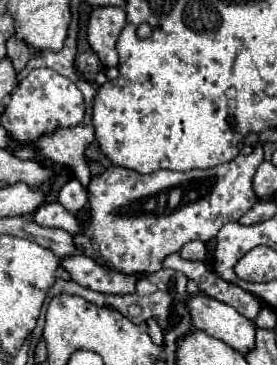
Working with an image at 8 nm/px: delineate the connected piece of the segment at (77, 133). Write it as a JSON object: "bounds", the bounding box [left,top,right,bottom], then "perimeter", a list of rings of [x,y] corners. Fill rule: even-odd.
{"bounds":[28,124,94,190],"perimeter":[[[78,124],[72,128],[56,128],[52,134],[42,134],[38,140],[28,144],[38,150],[36,152],[38,158],[70,166],[82,188],[88,190],[90,168],[84,160],[84,150],[86,144],[90,144],[92,140],[94,140],[94,128]]]}

